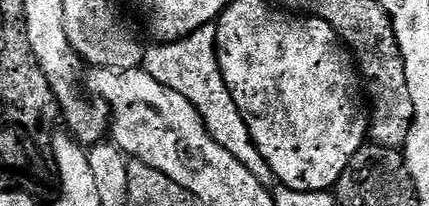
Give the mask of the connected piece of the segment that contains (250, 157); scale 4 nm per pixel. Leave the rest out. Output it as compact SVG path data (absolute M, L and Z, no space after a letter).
M212 25L199 27L185 39L179 39L173 43L160 41L155 45L157 47L149 46L145 50L143 69L163 85L176 90L192 102L213 136L242 162L248 164L256 175L263 176L266 171L265 161L260 155L260 150L256 148L256 142L252 140L248 120L238 109L226 85L224 74L220 71L216 27Z

